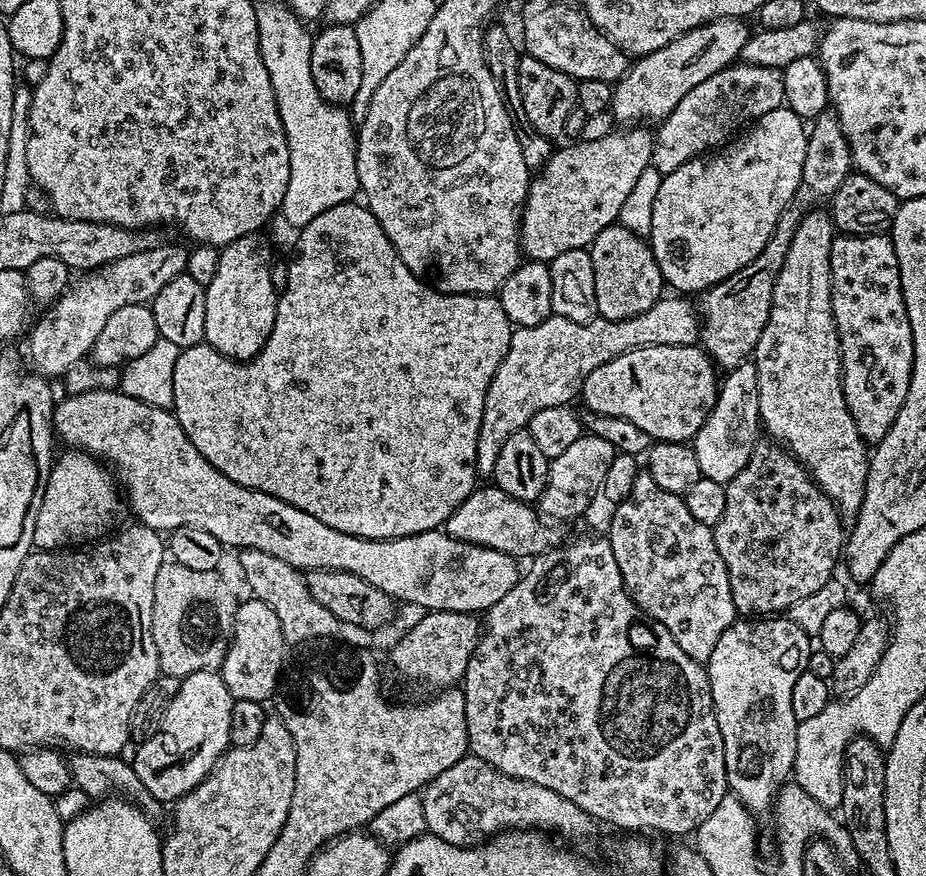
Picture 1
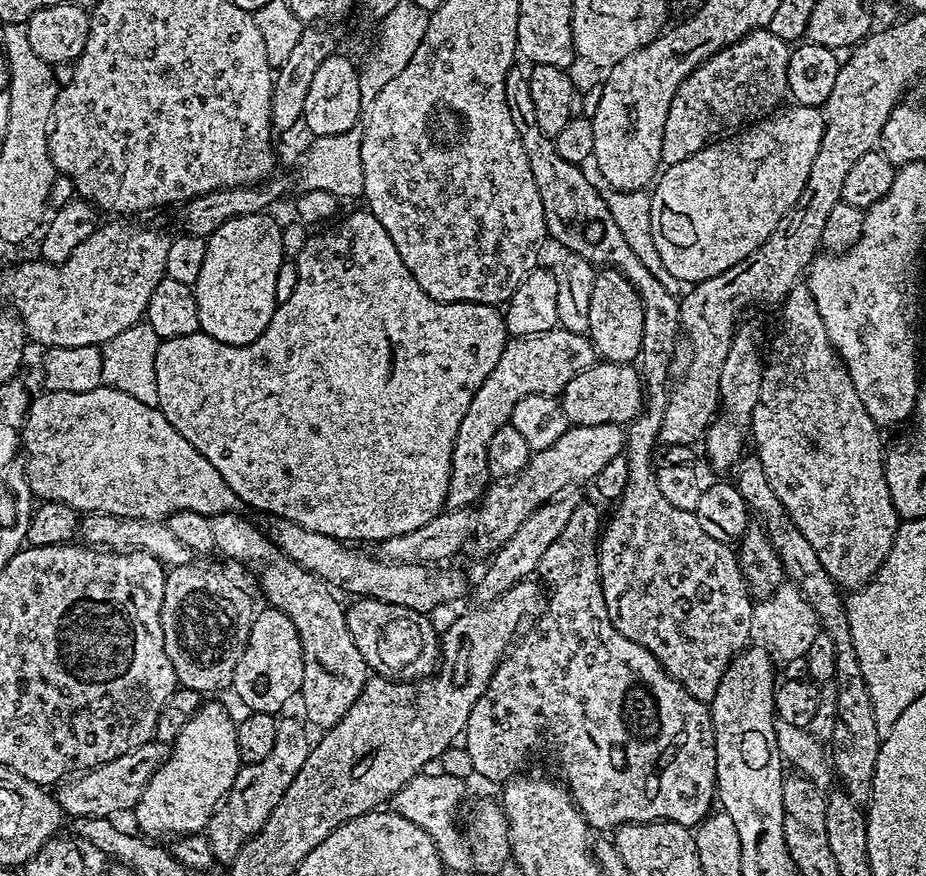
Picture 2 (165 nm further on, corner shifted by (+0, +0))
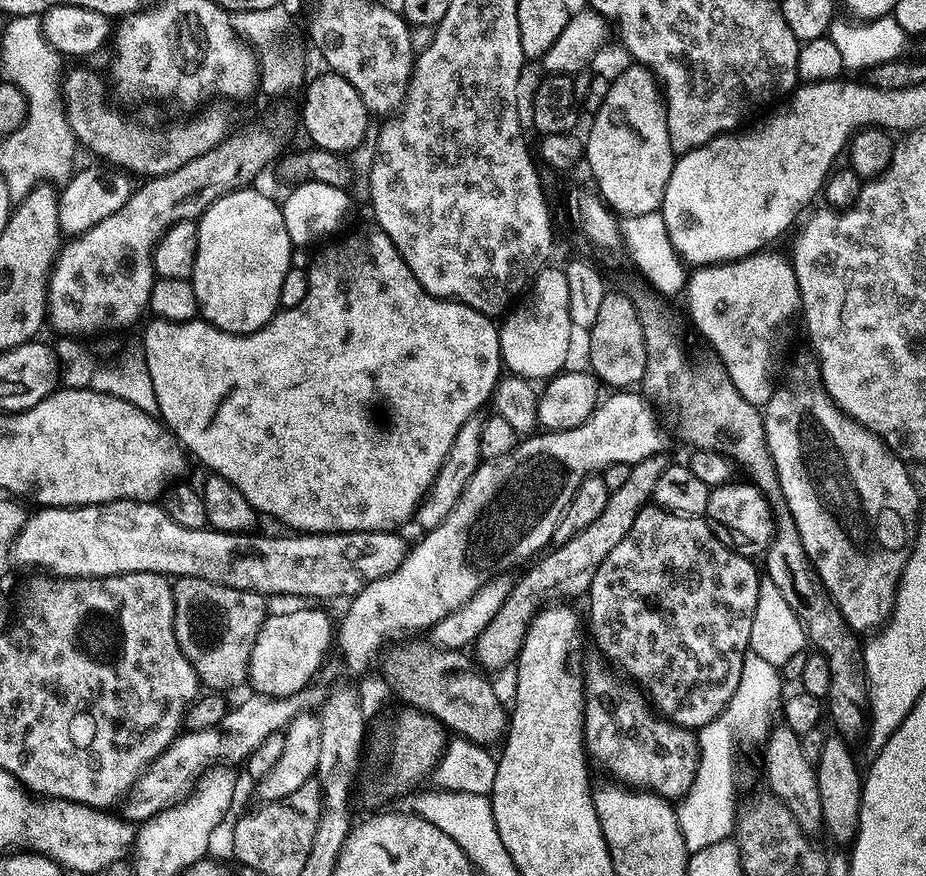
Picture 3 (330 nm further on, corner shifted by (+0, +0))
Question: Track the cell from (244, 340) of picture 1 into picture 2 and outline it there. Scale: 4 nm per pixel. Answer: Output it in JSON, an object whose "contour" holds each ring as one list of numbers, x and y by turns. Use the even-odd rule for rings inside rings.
{"contour":[[255,212,222,222,207,242,206,258,202,258,202,270,194,286,200,331,223,344,254,342,276,312,278,270,286,263,282,228,267,214]]}

